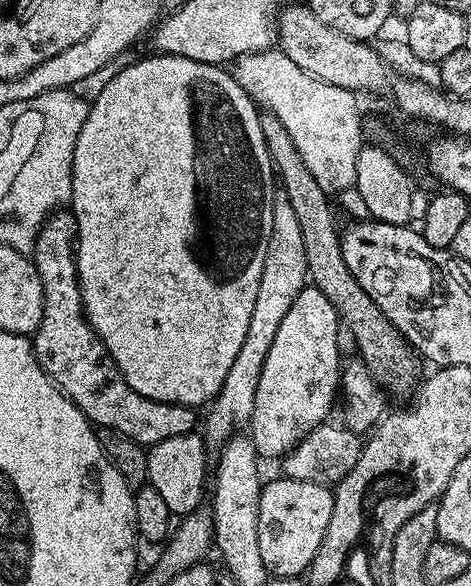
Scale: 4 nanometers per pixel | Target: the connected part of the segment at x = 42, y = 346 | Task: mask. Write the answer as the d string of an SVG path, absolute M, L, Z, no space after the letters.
M57 210L46 220L45 225L37 232L37 241L31 249L31 259L39 274L39 282L43 284L43 318L37 331L33 333L33 353L41 369L53 379L53 383L64 392L65 397L88 418L89 423L97 428L110 428L127 434L127 438L135 438L135 442L152 446L163 442L163 438L175 438L179 434L194 431L199 424L196 411L182 404L155 402L151 398L143 398L123 378L123 374L115 366L111 354L103 346L103 342L95 334L95 330L85 320L85 311L81 305L81 287L77 281L77 262L75 259L75 225L73 213L69 210Z

